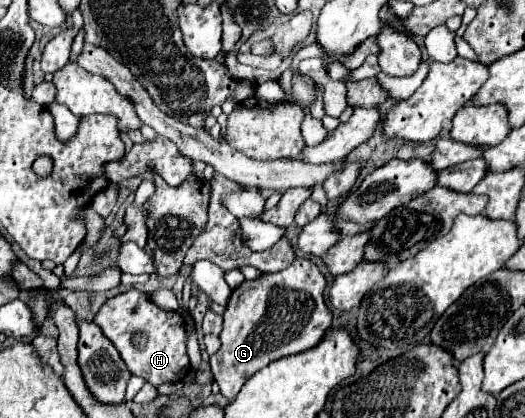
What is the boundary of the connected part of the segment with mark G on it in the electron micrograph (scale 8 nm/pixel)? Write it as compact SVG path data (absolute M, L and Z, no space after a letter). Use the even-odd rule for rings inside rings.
M297 258L289 268L275 274L261 274L257 280L245 280L239 288L233 290L227 308L225 322L221 332L221 348L211 356L211 376L219 384L221 394L227 400L233 400L239 394L241 386L261 368L289 354L297 354L301 350L309 350L321 342L325 332L331 327L332 315L325 304L323 292L327 288L327 278L319 270L319 266L307 258Z

